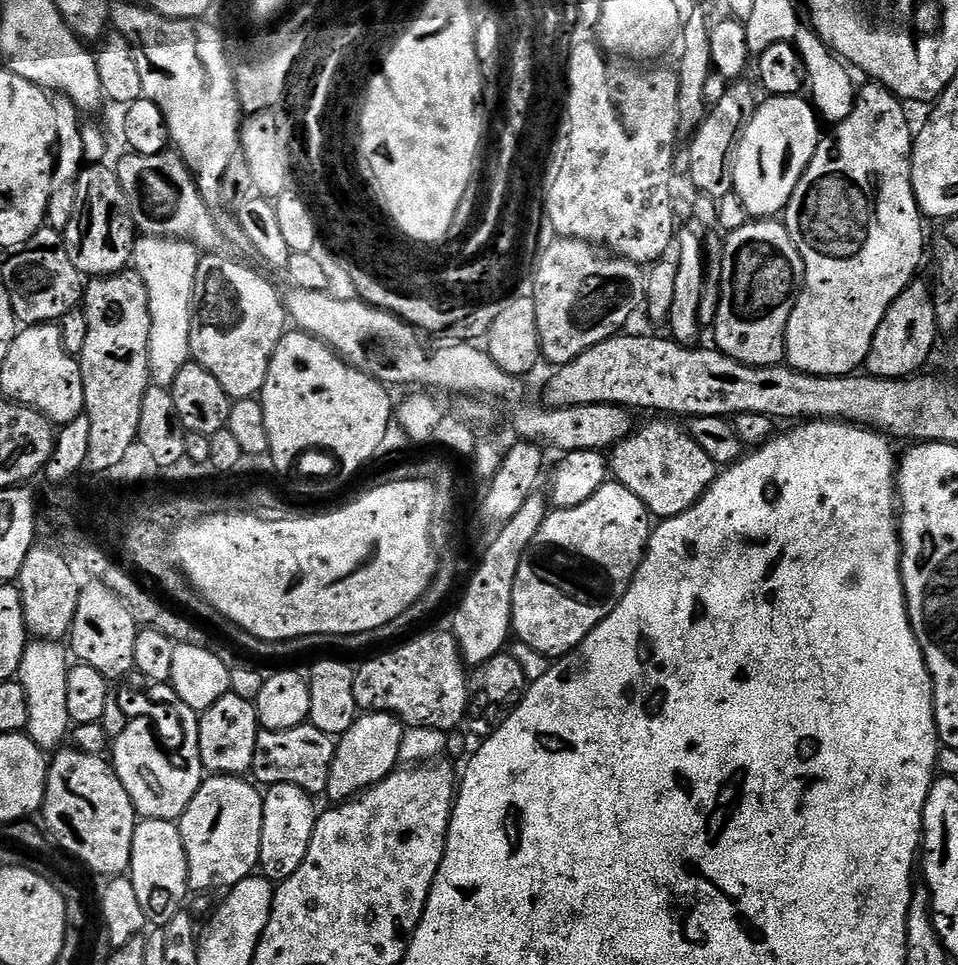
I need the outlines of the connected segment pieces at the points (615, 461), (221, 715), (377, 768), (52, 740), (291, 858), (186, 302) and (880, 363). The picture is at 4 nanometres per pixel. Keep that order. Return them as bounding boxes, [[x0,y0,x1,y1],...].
[[610,418,718,517],[198,691,262,777],[327,712,405,802],[18,639,72,750],[258,784,318,882],[132,235,201,389],[866,278,938,380]]

